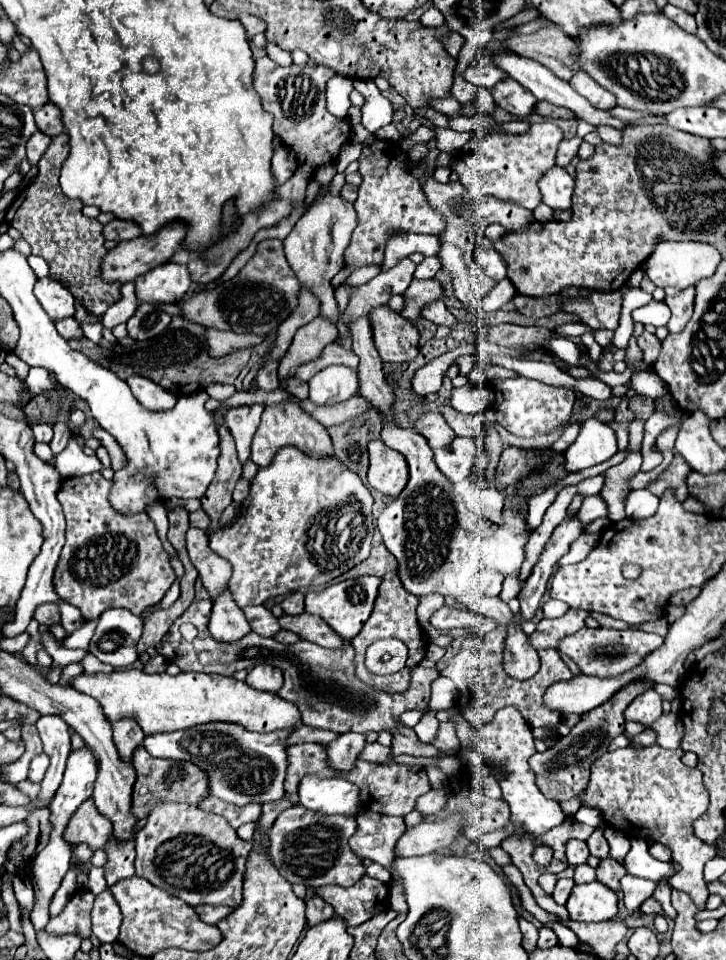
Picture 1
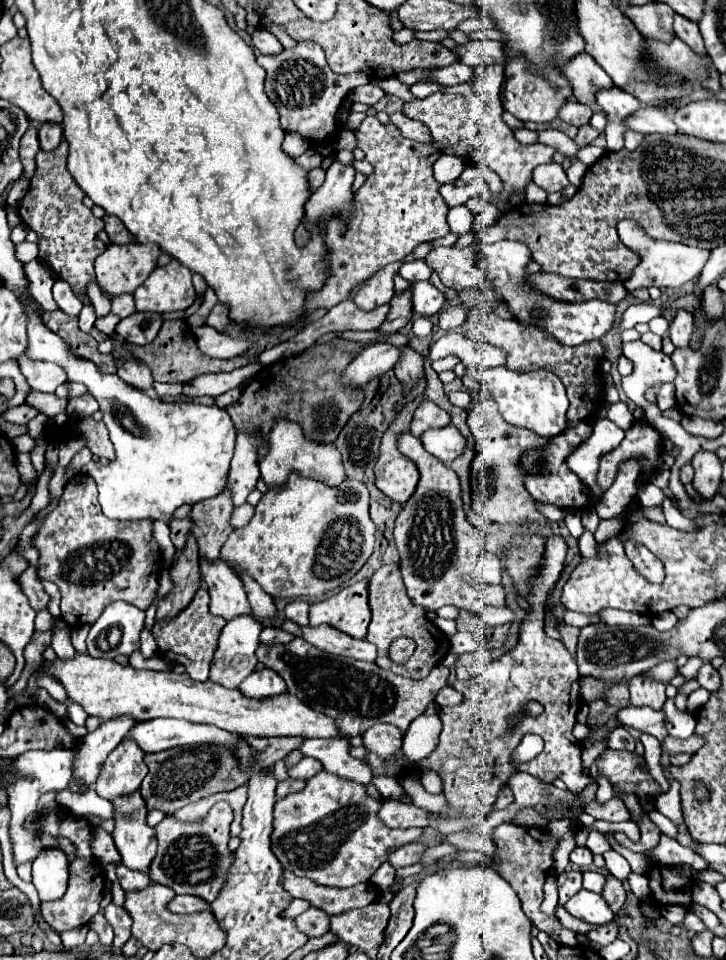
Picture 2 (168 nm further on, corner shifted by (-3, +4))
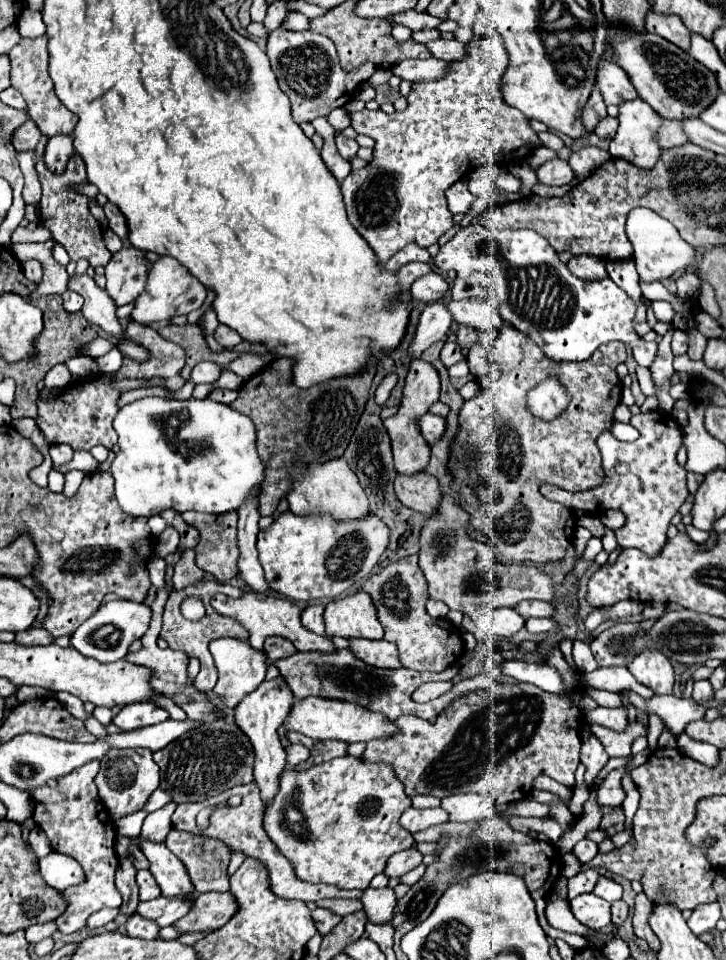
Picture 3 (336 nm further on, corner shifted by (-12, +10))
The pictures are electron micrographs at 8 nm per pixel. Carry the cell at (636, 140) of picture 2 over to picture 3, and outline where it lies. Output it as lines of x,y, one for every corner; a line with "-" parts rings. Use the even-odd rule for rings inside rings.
664,119
660,125
660,131
656,131
656,139
660,141
660,147
672,147
672,145
684,145
688,143
688,137
684,137
680,125
676,121

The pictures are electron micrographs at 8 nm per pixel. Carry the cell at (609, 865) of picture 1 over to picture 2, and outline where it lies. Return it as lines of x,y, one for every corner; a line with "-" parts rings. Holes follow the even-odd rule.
613,875
607,877
607,885
605,885
605,891
603,891
603,899
607,903
607,907
611,907
613,913
617,913
623,903
625,903
625,889
621,885
619,879
615,879

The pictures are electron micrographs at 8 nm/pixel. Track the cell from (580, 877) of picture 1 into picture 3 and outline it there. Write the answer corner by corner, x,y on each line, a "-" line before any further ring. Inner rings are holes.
600,875
598,883
596,883
596,887
594,887
594,893
596,893
598,897
606,899
606,901
616,901
616,899
622,897
622,887
620,887
620,883
616,883
614,879

